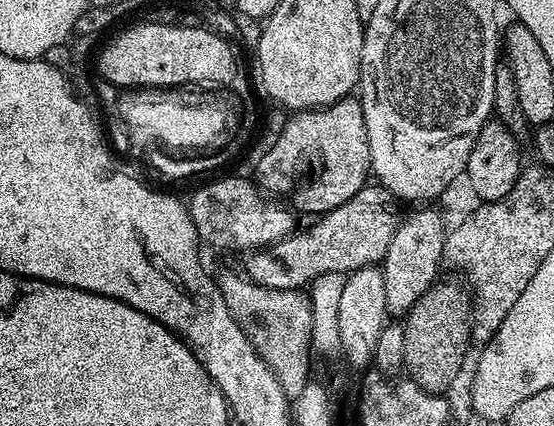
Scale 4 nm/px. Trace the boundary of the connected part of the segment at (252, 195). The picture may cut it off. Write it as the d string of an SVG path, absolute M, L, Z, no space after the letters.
M223 177L199 188L191 199L188 198L187 208L197 236L204 244L252 251L273 245L296 228L297 222L293 219L292 210L279 204L261 194L260 188L250 178Z

